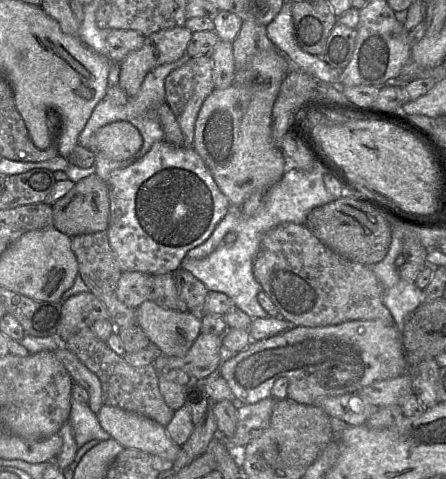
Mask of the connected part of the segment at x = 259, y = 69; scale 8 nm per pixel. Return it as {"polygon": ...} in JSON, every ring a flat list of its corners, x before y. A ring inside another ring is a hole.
{"polygon":[[260,51,248,60,242,70,236,71,234,81,229,88,215,88,205,99,198,113,193,147,203,159,232,208,241,208,252,193,276,184,289,167,288,160,272,138,271,113,280,85,290,67,288,59,280,52]]}

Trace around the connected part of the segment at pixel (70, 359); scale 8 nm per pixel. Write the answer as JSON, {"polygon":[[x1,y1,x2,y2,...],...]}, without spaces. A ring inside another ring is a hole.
{"polygon":[[59,347,54,351,54,354,69,373,73,382,86,389,89,394,88,405,94,413,97,413,103,405,102,387,99,378,67,348]]}

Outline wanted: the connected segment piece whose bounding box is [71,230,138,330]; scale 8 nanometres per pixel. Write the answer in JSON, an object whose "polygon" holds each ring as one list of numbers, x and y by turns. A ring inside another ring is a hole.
{"polygon":[[107,231,82,234,71,238,71,249,78,262,78,274,86,284,88,292,95,295,105,305,109,320,113,322,116,330,138,325,136,309,125,305,117,297,117,284,123,271,111,250]]}

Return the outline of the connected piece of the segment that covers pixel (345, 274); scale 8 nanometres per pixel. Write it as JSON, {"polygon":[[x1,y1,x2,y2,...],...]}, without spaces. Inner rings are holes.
{"polygon":[[285,223,268,231,255,257,256,280,279,310,279,316,293,326,324,327,354,320,381,320,394,325,383,303,383,285,371,269,339,255,320,241,305,225]]}

